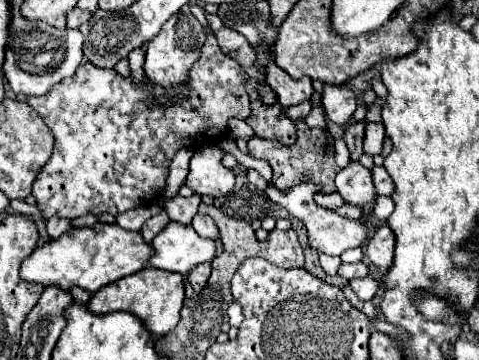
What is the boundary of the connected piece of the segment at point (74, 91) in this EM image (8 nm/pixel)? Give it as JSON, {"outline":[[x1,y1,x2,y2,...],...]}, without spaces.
{"outline":[[209,33,201,49,201,57,193,63,187,83,183,85,187,93,181,97,181,101,175,101,173,105,149,107,147,101,153,93,153,83,147,77,143,79,143,83,137,85,131,75,123,77,115,69,101,69,89,61,77,67,71,81,57,83,43,97,29,97,27,103,43,117,45,125,51,129,55,139,53,155,47,161,47,165,39,171,33,183,33,195,37,199,39,209,43,211,43,217,75,219,87,213,99,215,103,211,117,215,157,201,167,187,167,163,181,147,201,149,205,145,219,143,227,137,229,119,247,119,251,115,251,103,245,91,245,81,247,73,239,67,239,63,235,63,235,59,223,55,215,35]]}

